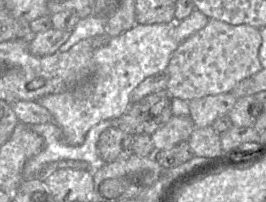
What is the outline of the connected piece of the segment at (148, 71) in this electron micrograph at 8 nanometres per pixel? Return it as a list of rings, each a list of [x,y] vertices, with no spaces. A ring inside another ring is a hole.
[[[136,23],[119,36],[108,37],[106,43],[94,50],[95,71],[88,79],[66,92],[44,96],[37,102],[50,112],[65,142],[79,146],[93,126],[102,120],[116,120],[126,112],[132,103],[132,91],[147,77],[166,71],[179,44],[172,37],[172,24]]]

